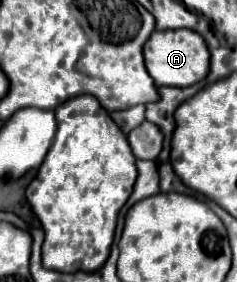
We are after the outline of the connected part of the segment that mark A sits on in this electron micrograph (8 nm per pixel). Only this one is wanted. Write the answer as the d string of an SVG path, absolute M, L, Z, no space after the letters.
M175 29L175 31L153 31L143 47L145 67L153 77L155 85L171 85L171 87L189 87L199 83L209 73L209 49L205 39L191 29Z

